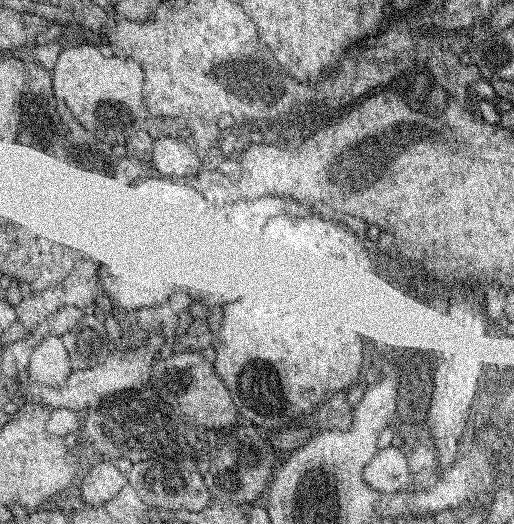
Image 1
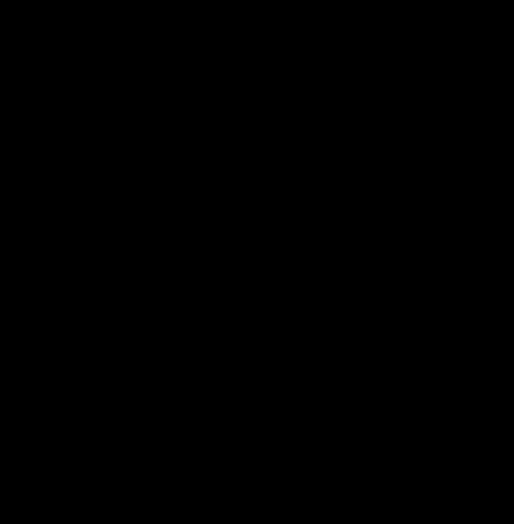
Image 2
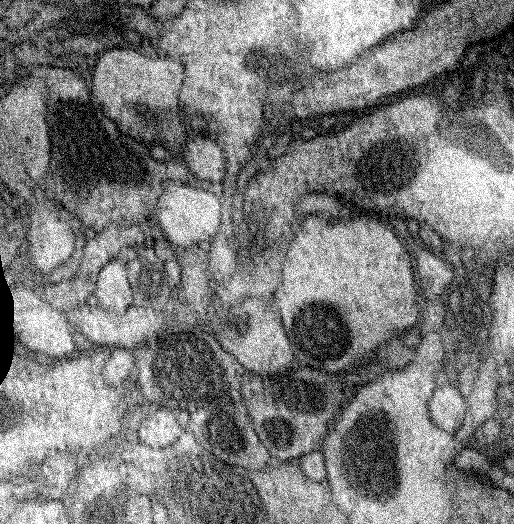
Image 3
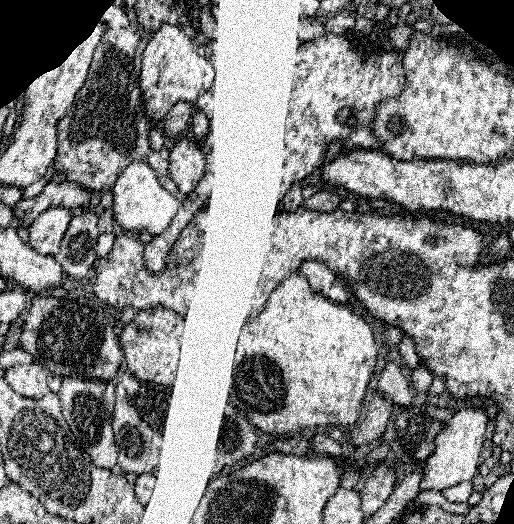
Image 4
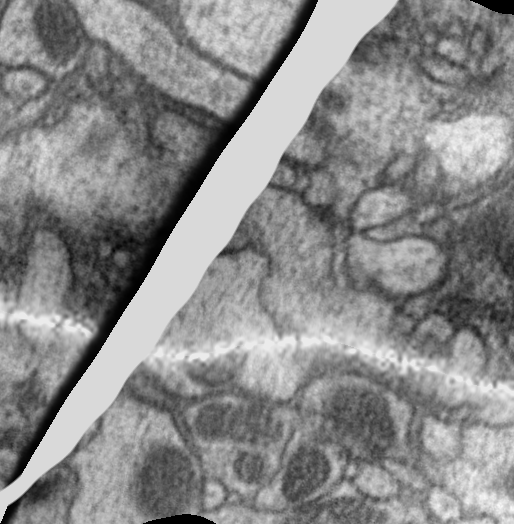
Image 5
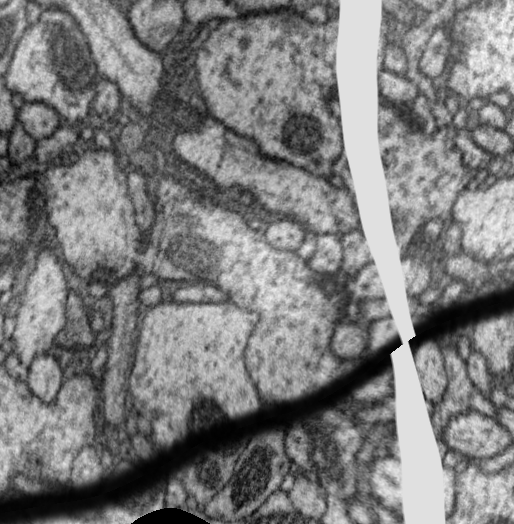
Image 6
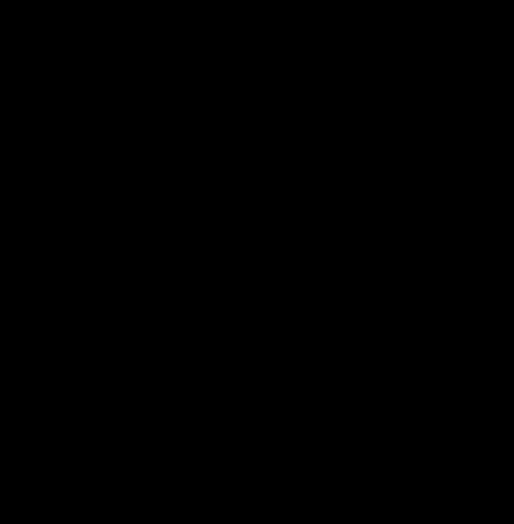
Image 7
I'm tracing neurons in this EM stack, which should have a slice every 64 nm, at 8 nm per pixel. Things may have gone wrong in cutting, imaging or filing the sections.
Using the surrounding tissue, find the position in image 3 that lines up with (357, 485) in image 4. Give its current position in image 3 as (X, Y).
(447, 376)

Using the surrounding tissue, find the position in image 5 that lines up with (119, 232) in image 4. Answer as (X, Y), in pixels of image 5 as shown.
(393, 303)

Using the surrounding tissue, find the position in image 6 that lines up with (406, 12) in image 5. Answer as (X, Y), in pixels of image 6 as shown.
(459, 73)

